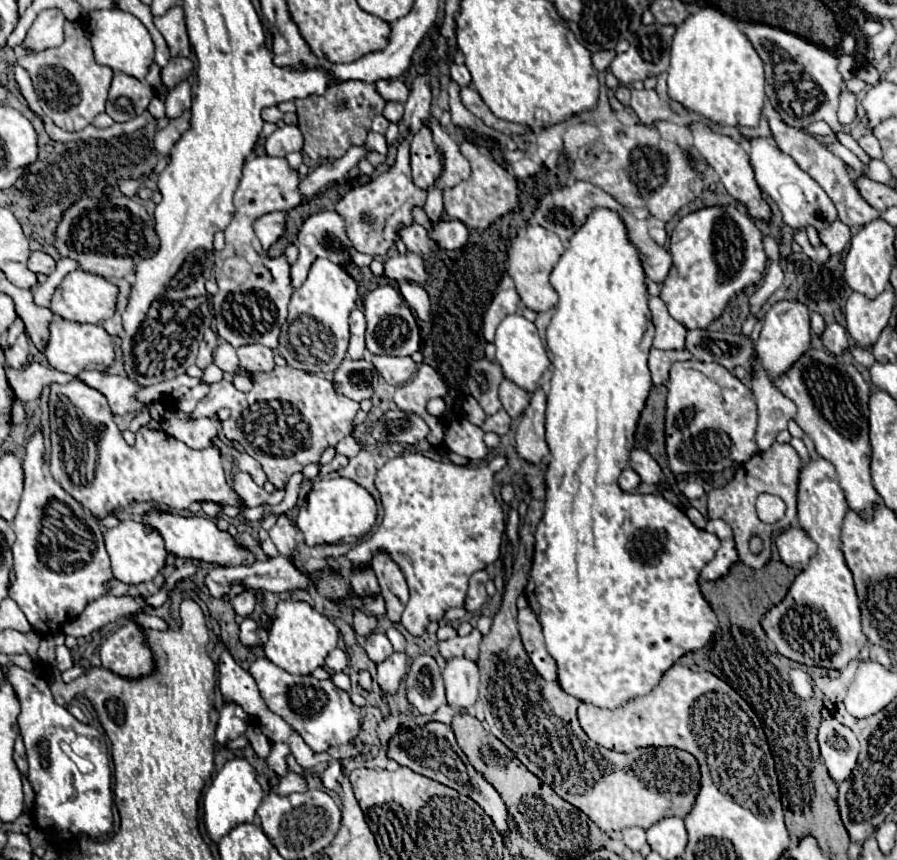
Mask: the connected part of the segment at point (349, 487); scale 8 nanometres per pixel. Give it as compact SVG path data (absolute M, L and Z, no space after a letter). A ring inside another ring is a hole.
M338 477L338 479L320 479L306 497L306 505L300 507L296 527L304 535L308 547L314 545L332 545L332 543L356 543L360 541L376 521L376 501L372 495L362 489L358 483Z

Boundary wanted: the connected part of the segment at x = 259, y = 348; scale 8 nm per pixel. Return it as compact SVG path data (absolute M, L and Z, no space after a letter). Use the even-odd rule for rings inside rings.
M242 345L236 349L240 365L248 371L270 371L274 367L274 355L272 349L264 345Z

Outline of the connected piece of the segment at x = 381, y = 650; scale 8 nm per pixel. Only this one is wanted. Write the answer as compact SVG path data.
M374 633L374 635L368 635L366 637L366 653L368 653L368 657L374 661L374 663L380 663L380 661L384 661L394 649L392 649L392 645L390 645L390 641L388 641L388 637L384 635L384 633Z

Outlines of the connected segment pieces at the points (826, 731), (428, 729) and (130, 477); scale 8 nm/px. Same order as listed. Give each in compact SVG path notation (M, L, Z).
M834 719L822 721L818 727L818 745L830 777L836 783L842 783L856 767L856 757L860 751L854 731Z
M430 721L426 725L420 725L418 729L398 729L388 747L386 747L386 755L390 759L394 759L396 763L424 775L424 777L430 777L446 787L452 787L456 789L458 793L464 793L468 795L470 799L474 799L484 811L486 815L490 815L490 819L494 821L496 829L500 831L502 837L508 837L510 829L508 829L508 811L506 811L506 805L502 803L502 797L498 795L498 791L470 765L468 757L464 755L464 751L458 747L456 743L456 737L454 737L454 731L450 725L446 723L440 723L440 721Z
M74 379L66 385L52 383L50 385L50 439L52 439L52 457L50 471L54 479L62 485L66 493L70 493L78 503L92 511L92 515L106 517L116 507L126 507L132 501L154 501L168 505L170 509L186 509L194 501L212 501L220 505L242 507L242 499L224 479L224 469L220 461L220 451L216 447L208 449L192 449L186 443L166 435L164 431L152 431L140 427L136 433L136 445L126 445L122 433L118 431L112 411L106 403L106 397L94 387L88 387L80 379Z

